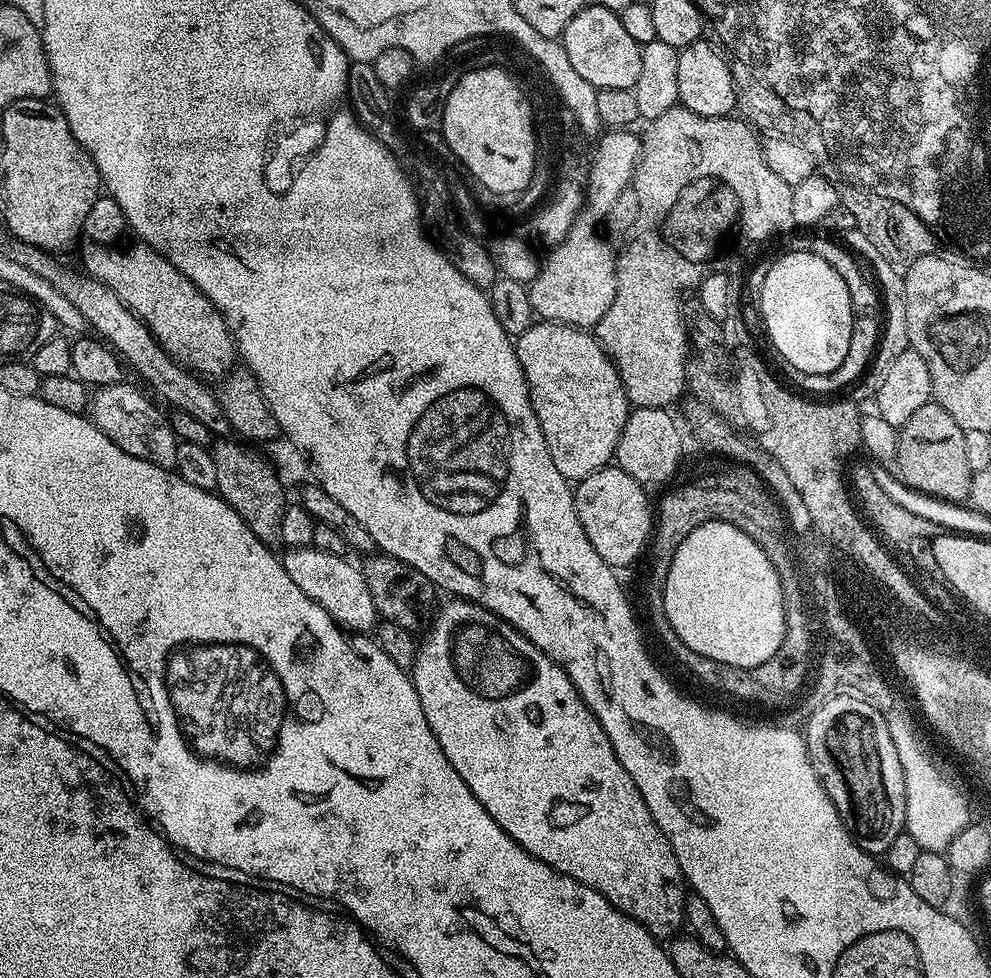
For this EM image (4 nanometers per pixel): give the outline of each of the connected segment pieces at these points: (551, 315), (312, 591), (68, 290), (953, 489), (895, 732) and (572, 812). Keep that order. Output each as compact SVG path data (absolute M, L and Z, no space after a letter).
M608 130L596 140L590 155L596 166L589 176L580 219L568 237L557 248L551 249L548 257L543 257L540 273L528 288L532 311L541 321L573 324L588 330L600 321L602 314L606 314L610 302L614 302L617 257L614 252L612 256L601 224L607 221L610 206L614 206L618 194L633 183L636 166L640 163L641 143L641 137L637 133L635 136L632 130Z
M289 547L282 556L282 563L286 574L294 578L294 586L306 594L318 606L322 606L330 613L332 619L345 629L356 634L368 634L377 627L378 613L374 598L366 582L364 573L359 567L351 564L351 559L334 554L326 554L314 547Z
M17 241L11 247L9 255L16 262L29 267L30 270L34 271L34 274L41 275L52 286L57 287L74 306L78 307L84 320L91 327L94 326L93 331L117 351L127 363L137 360L138 363L147 366L148 374L152 377L150 384L155 390L153 393L159 399L168 397L172 402L189 401L188 404L183 405L182 410L184 412L194 416L213 435L224 436L229 433L229 422L223 416L224 411L221 408L219 397L215 393L210 394L209 390L202 384L203 381L200 381L189 370L181 368L171 356L165 354L164 348L156 342L152 332L125 306L112 288L106 287L100 280L83 274L81 271L77 270L76 272L62 266L53 253L45 252L43 248L35 248L32 244L27 244L24 241Z
M929 402L898 428L898 454L894 465L898 477L907 487L934 499L959 505L967 501L973 472L966 458L964 431L946 414L941 404Z
M898 711L888 712L887 718L890 738L894 738L894 750L898 750L898 762L902 766L906 786L905 829L923 851L947 853L950 842L970 823L968 804L963 794L936 769L935 762L920 745L911 718Z
M448 598L440 608L432 629L425 634L418 648L415 664L410 669L412 685L416 687L418 698L422 702L422 710L426 714L428 725L436 735L436 741L442 746L446 758L458 770L462 782L470 786L474 798L482 802L482 806L532 856L537 856L543 864L549 864L563 876L574 878L595 892L600 892L612 903L619 912L624 912L631 920L643 924L657 938L672 938L681 931L685 923L686 881L680 870L680 863L666 838L664 831L654 822L634 778L622 766L606 730L600 724L600 719L588 709L588 703L580 696L580 691L574 687L572 680L564 673L564 669L549 658L534 642L530 642L514 626L510 626L498 614L486 610L473 600L463 598Z

